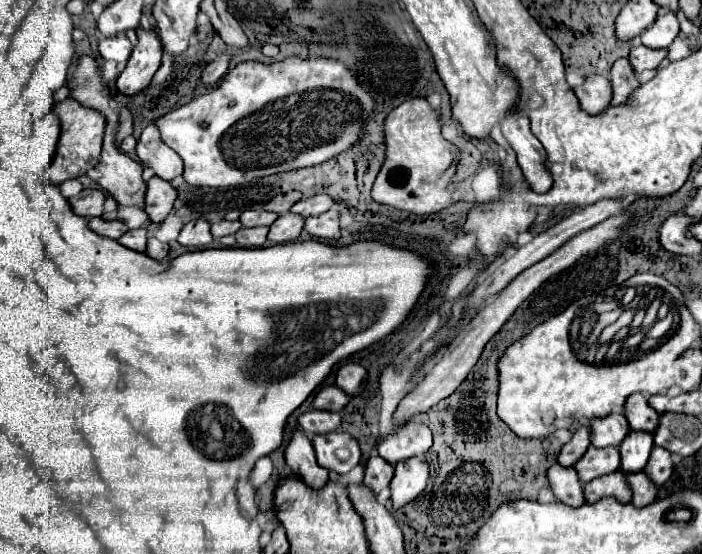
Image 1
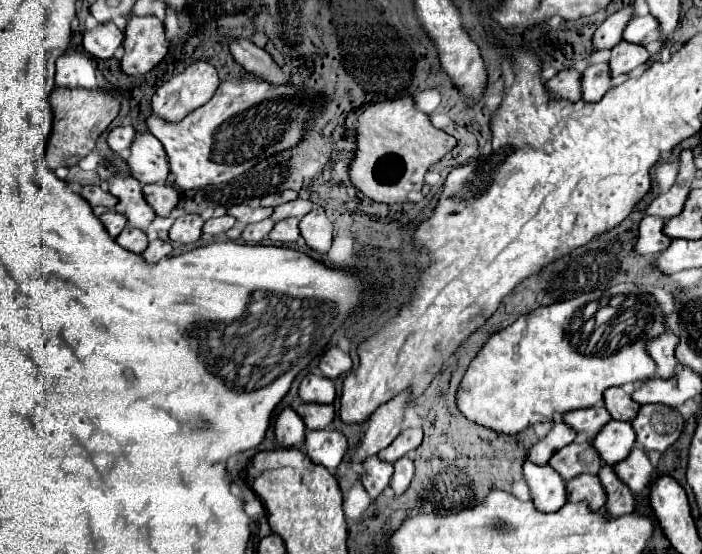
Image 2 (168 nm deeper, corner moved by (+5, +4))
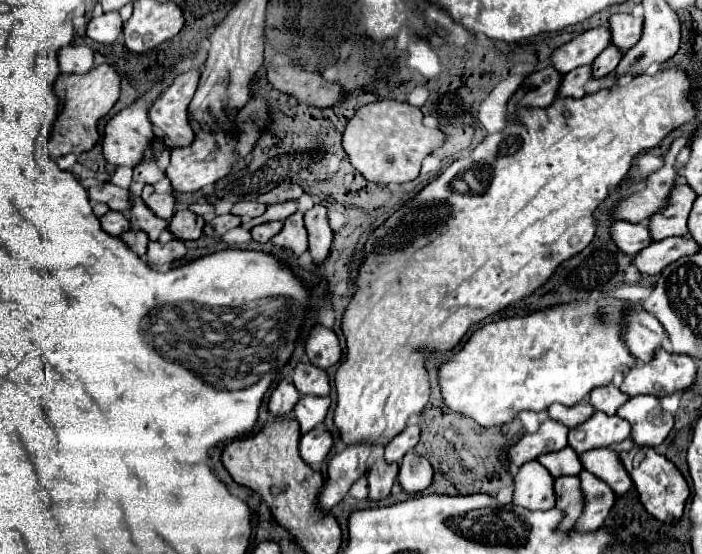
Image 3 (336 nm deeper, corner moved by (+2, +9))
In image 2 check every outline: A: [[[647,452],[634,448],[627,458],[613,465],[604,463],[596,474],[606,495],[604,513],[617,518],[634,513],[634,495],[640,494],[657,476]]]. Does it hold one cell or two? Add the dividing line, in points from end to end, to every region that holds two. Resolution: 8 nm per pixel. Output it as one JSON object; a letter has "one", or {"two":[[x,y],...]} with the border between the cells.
{"A":{"two":[[612,465],[611,468],[615,475],[634,494]]}}

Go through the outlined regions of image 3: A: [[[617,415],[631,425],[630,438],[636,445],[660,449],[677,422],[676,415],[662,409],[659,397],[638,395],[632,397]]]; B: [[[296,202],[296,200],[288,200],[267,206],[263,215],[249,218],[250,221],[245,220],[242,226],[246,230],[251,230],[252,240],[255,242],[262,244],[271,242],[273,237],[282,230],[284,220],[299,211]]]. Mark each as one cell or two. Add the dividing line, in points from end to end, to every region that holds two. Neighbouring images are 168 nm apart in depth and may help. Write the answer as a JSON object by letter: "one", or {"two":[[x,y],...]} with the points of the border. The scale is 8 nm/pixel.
{"A":"one","B":{"two":[[282,222],[279,219],[261,222],[250,229]]}}

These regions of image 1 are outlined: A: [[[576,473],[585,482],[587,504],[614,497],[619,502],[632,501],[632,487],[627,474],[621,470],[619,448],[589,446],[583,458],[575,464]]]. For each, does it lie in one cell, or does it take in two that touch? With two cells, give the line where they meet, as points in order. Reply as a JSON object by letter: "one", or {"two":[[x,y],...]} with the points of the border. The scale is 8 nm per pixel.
{"A":{"two":[[620,469],[602,476],[585,483]]}}

